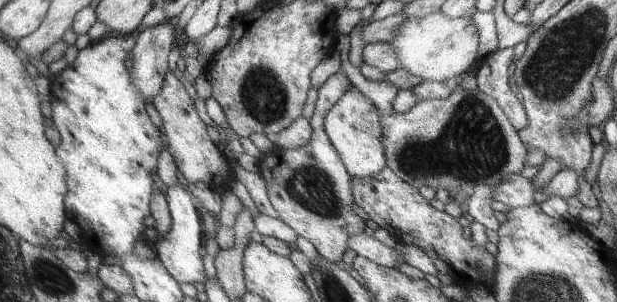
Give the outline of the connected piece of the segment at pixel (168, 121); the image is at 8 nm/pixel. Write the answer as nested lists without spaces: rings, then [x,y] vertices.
[[[168,73],[164,87],[162,87],[162,95],[154,99],[154,105],[164,119],[166,149],[174,157],[176,167],[184,175],[184,179],[188,183],[202,181],[202,183],[210,185],[210,189],[220,191],[220,193],[224,193],[224,189],[230,189],[228,183],[230,183],[230,177],[234,175],[232,161],[226,155],[226,151],[222,151],[222,147],[212,141],[212,137],[208,133],[208,119],[204,119],[200,115],[196,101],[192,101],[184,83],[174,73]]]

